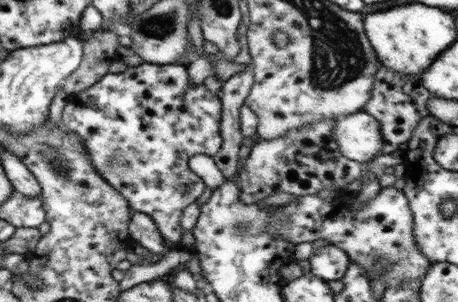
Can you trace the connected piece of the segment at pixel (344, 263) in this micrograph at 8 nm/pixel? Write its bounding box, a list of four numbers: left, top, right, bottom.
[309,246,350,280]

